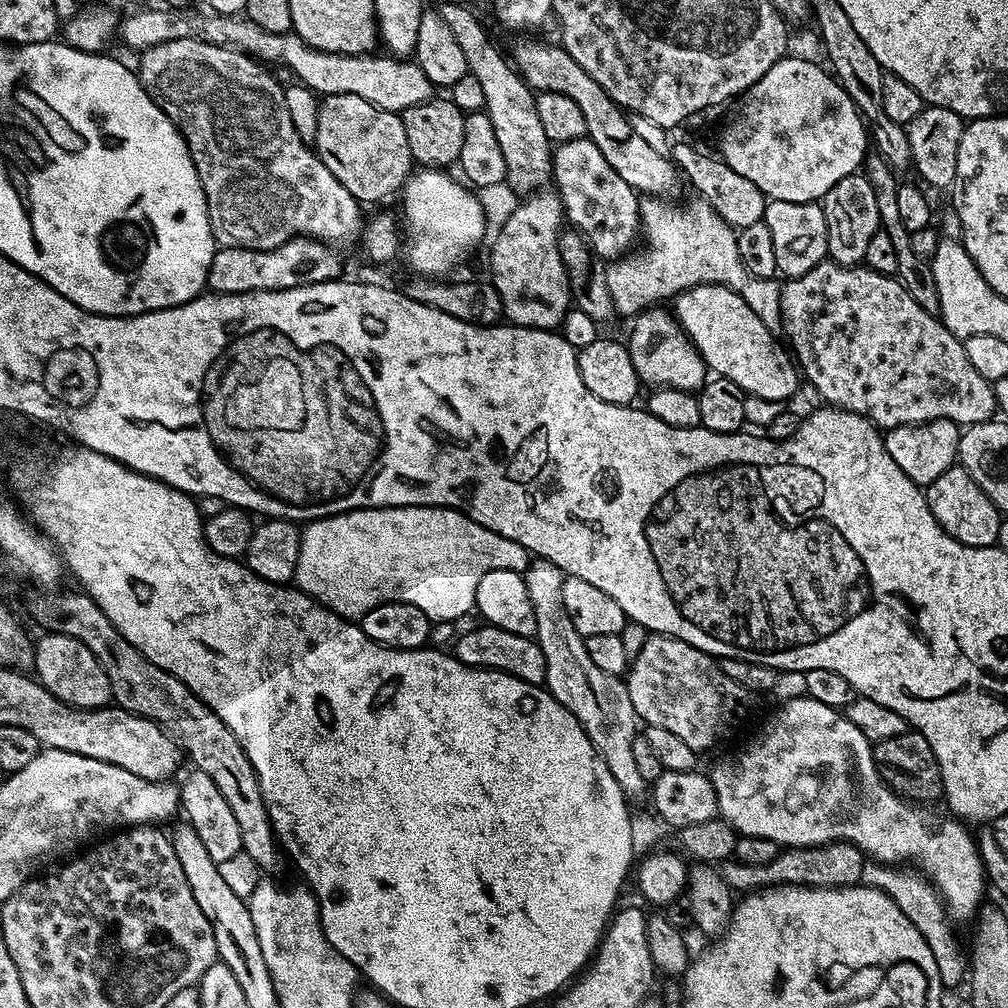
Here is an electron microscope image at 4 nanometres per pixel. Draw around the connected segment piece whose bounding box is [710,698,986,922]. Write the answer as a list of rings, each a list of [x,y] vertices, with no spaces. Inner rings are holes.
[[[807,698],[787,701],[781,708],[784,709],[776,720],[769,722],[768,729],[753,744],[746,745],[737,756],[722,757],[710,769],[722,819],[740,836],[770,838],[784,848],[817,848],[819,844],[847,840],[856,844],[865,857],[881,864],[920,860],[919,867],[935,885],[947,915],[956,922],[971,921],[985,903],[986,889],[985,868],[973,833],[968,833],[964,829],[967,827],[956,818],[936,824],[935,818],[924,809],[927,807],[917,806],[893,792],[878,774],[872,757],[873,745],[843,711]]]

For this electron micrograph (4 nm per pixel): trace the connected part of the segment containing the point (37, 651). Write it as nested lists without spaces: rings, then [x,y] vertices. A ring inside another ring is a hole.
[[[49,631],[34,644],[34,676],[50,694],[72,708],[102,708],[113,699],[110,680],[98,659],[77,638]]]

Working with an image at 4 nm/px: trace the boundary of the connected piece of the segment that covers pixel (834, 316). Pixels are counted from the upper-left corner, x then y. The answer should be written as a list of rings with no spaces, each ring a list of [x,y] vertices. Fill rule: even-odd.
[[[825,258],[809,273],[783,281],[780,290],[780,318],[783,335],[788,335],[787,343],[798,361],[803,379],[807,383],[809,380],[816,387],[825,405],[864,416],[881,430],[897,428],[900,424],[925,424],[931,420],[953,420],[961,426],[985,424],[997,415],[996,389],[986,378],[982,378],[982,374],[978,374],[978,370],[974,370],[974,366],[970,366],[970,358],[966,358],[964,353],[963,339],[954,335],[933,313],[922,310],[922,306],[918,306],[918,302],[914,302],[914,298],[910,298],[910,294],[901,286],[899,279],[891,275],[876,272],[867,266],[837,264],[835,260]]]

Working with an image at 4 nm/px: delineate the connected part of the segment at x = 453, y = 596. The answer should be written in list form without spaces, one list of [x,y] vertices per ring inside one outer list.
[[[398,506],[397,508],[356,508],[352,512],[340,512],[336,516],[324,516],[321,520],[314,520],[303,525],[300,533],[300,549],[298,550],[298,566],[294,577],[295,587],[305,592],[319,604],[329,608],[332,612],[337,612],[339,616],[345,618],[359,618],[365,616],[374,606],[385,604],[391,600],[398,602],[410,602],[410,606],[418,606],[422,614],[433,622],[437,620],[459,621],[459,616],[470,613],[476,606],[476,595],[478,594],[478,582],[490,570],[514,570],[524,573],[530,563],[530,553],[519,544],[517,540],[502,538],[502,534],[494,534],[494,530],[486,530],[486,526],[478,526],[469,516],[457,510],[457,508],[431,508],[430,506]]]

